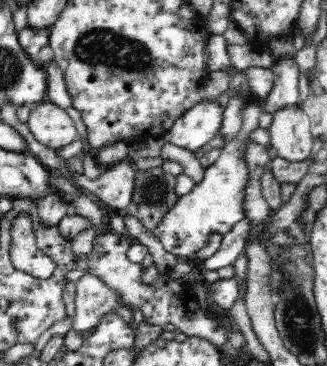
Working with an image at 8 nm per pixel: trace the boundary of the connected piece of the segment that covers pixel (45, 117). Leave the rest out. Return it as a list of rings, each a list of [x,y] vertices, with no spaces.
[[[51,102],[35,104],[26,122],[39,143],[58,150],[81,139],[75,123],[65,109]]]

